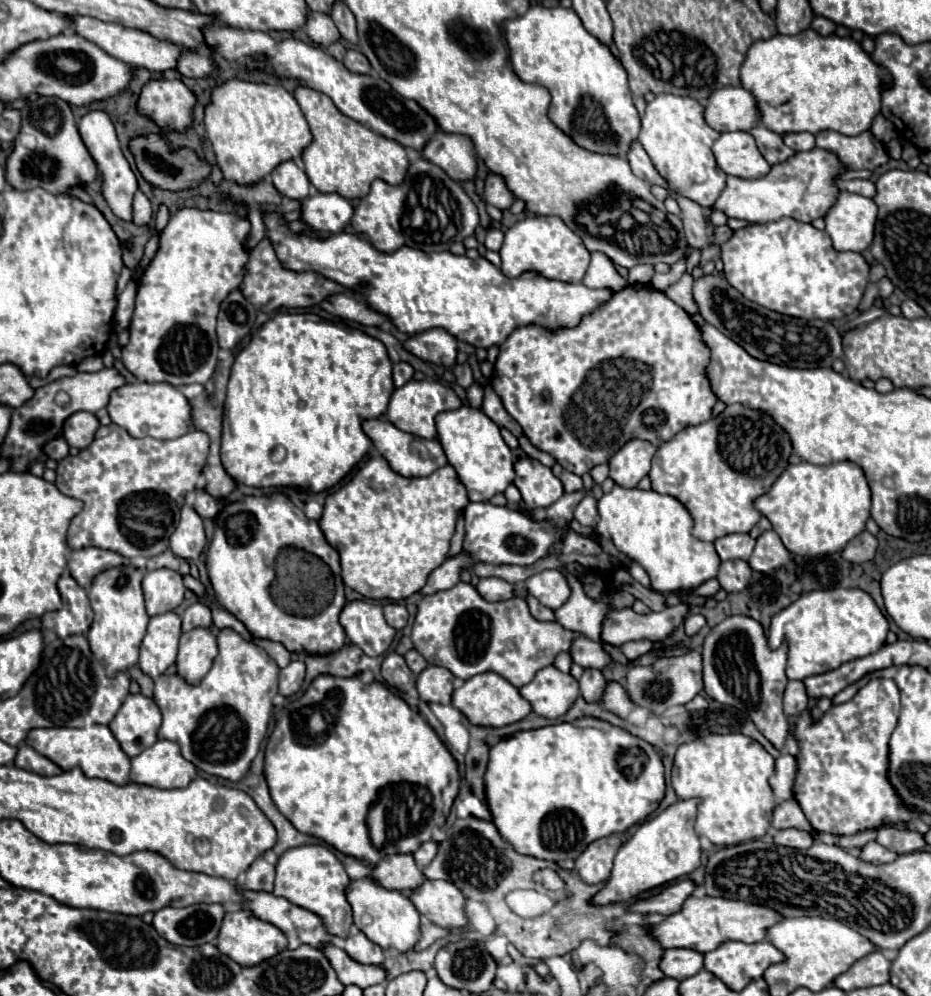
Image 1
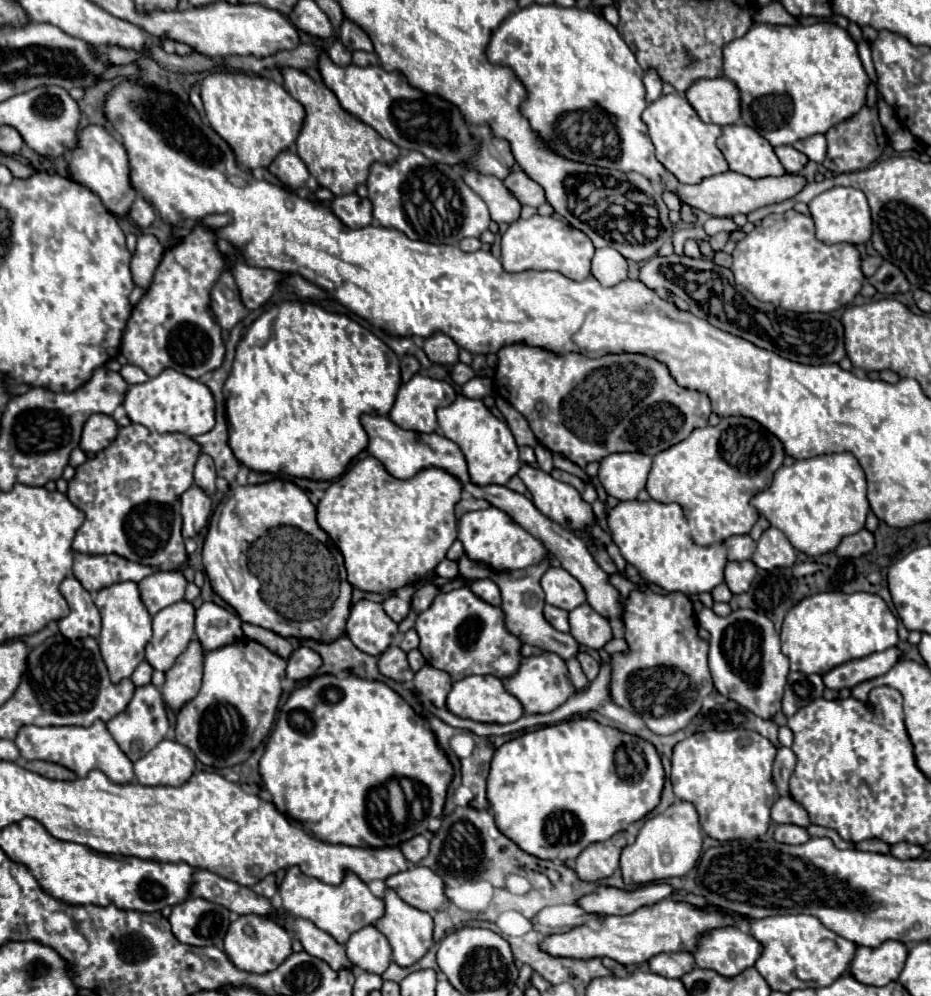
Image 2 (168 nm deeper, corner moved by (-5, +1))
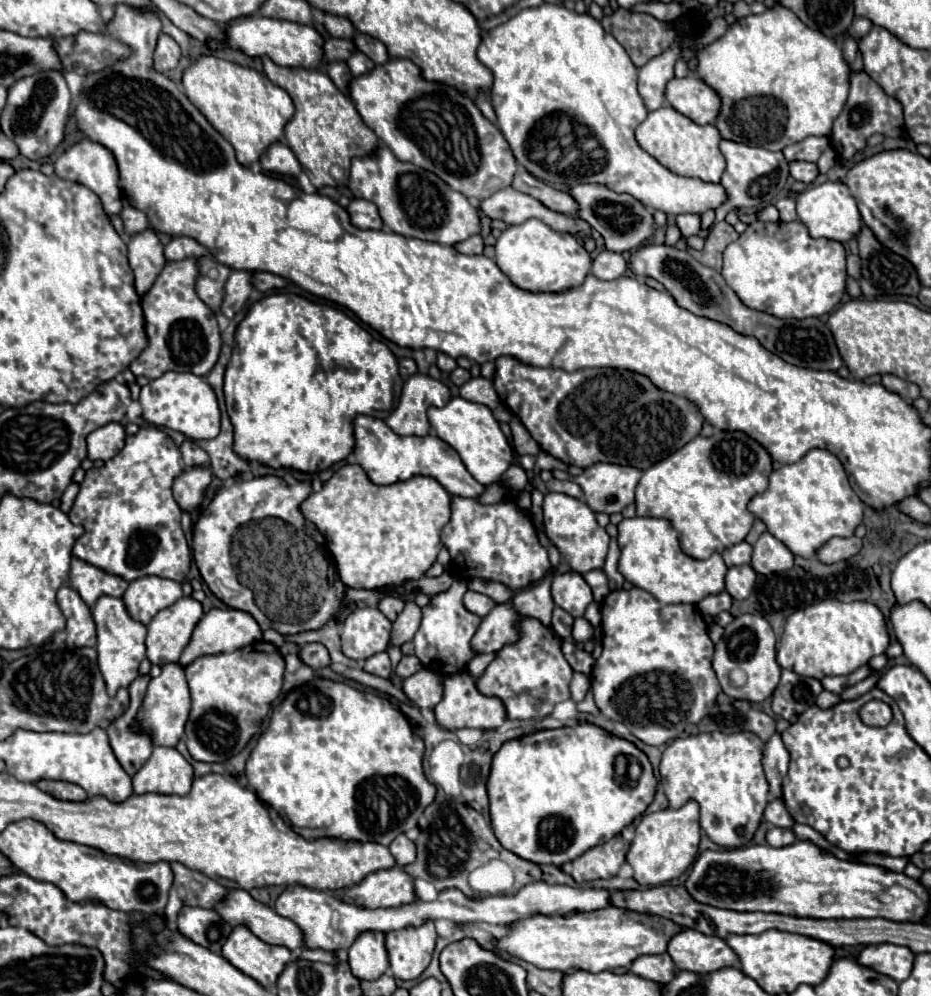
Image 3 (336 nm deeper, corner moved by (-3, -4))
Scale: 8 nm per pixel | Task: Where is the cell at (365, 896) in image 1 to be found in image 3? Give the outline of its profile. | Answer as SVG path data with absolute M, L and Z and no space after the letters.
M425 921L419 927L405 927L385 933L385 947L391 961L391 971L397 979L417 979L429 965L435 949L435 925Z

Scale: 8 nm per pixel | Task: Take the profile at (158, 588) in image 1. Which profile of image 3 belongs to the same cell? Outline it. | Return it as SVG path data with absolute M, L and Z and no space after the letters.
M145 577L145 579L135 579L129 583L123 595L123 601L129 615L135 621L149 625L149 621L161 609L171 607L181 597L183 597L181 583L171 579L161 579L161 577Z

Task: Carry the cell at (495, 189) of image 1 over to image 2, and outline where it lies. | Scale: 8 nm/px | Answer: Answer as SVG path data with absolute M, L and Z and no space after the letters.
M517 170L517 172L511 172L505 180L505 186L517 196L517 200L521 204L529 204L529 206L541 206L545 204L545 194L543 194L543 188L533 182L523 170Z

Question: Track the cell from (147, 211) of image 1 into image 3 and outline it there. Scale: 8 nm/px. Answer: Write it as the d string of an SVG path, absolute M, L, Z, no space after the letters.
M125 205L123 211L121 211L121 219L125 223L125 233L127 235L135 235L135 233L141 233L145 229L149 229L149 219L143 211L137 211L135 207L131 205Z

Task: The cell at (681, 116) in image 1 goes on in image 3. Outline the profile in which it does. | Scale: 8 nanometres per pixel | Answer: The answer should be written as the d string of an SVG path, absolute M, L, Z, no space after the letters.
M663 105L657 111L651 111L647 119L635 129L637 145L655 157L669 171L683 177L699 177L703 181L717 183L725 171L725 159L719 151L721 133L715 125L697 125L689 117L675 111L671 105Z

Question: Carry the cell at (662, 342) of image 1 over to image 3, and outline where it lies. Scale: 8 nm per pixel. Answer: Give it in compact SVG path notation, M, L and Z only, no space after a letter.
M499 357L495 361L495 367L497 371L493 377L493 385L501 403L515 417L521 419L521 423L527 427L531 437L545 453L561 459L567 465L577 465L585 469L597 461L605 461L617 465L631 465L637 469L649 469L653 463L669 457L693 437L697 437L705 421L693 401L661 391L641 373L609 367L579 371L565 371L555 367L543 369L525 365L515 357Z

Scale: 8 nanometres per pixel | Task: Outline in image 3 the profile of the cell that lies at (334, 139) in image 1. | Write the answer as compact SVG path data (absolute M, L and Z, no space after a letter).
M263 59L263 69L265 75L271 79L271 83L285 89L293 99L295 115L285 125L285 139L289 149L299 159L303 171L311 179L311 183L317 189L325 185L331 187L345 185L345 183L337 183L331 177L331 167L337 165L343 169L345 175L349 175L353 157L367 157L375 153L379 147L377 135L373 135L373 131L365 127L361 117L357 115L353 101L345 97L345 93L341 93L333 85L333 81L321 71L311 71L303 67L279 67L271 59Z

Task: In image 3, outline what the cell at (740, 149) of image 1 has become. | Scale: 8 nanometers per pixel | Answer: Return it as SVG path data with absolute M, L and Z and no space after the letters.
M721 139L719 147L721 147L721 153L727 161L727 169L721 177L721 185L727 189L729 201L715 211L715 223L721 223L723 217L731 209L737 209L737 207L759 209L759 207L773 205L777 201L777 193L783 191L787 177L789 177L787 159L783 157L783 153L781 151L767 151L763 147L749 147L745 143L735 143L729 139Z

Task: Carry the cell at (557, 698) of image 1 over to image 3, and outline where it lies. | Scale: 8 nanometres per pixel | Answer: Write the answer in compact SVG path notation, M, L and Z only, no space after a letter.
M533 617L525 619L521 623L521 629L521 639L513 645L505 645L497 653L497 659L485 669L485 675L477 679L477 687L483 695L499 697L507 707L509 719L547 717L557 703L571 699L569 681L573 669L561 655L559 639L551 629L543 627Z

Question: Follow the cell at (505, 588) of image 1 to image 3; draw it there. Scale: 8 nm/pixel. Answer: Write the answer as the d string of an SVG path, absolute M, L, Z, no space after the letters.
M467 591L467 593L465 593L463 603L465 603L465 607L467 607L471 613L475 613L475 615L479 615L479 617L485 617L485 615L493 609L493 605L495 605L495 601L493 601L491 597L481 595L481 593L473 593L473 591Z

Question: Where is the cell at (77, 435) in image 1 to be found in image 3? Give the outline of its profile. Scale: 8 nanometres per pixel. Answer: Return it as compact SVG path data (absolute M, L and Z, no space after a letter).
M109 423L87 435L87 457L91 461L107 461L125 445L125 429L119 423Z

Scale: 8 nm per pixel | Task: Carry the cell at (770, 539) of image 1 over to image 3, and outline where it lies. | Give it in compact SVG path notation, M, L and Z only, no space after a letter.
M763 533L753 547L751 567L765 576L789 571L793 567L793 553L771 533Z

